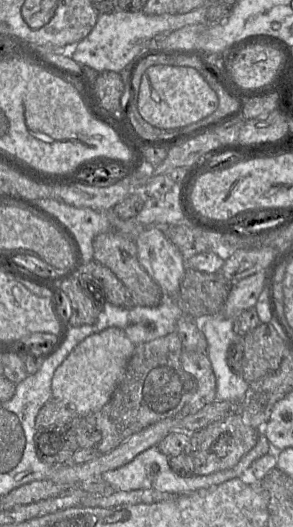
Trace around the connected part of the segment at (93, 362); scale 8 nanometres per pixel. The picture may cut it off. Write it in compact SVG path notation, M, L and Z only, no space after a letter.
M118 327L88 335L56 368L51 381L52 398L67 403L80 417L93 415L110 400L134 350L134 343Z

